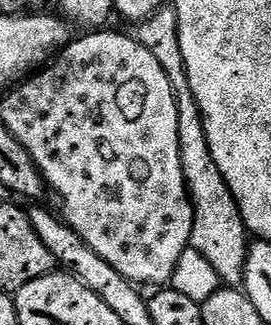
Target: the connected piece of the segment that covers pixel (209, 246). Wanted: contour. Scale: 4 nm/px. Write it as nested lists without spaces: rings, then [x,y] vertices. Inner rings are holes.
[[[175,23],[168,25],[151,26],[152,37],[143,38],[144,46],[162,63],[166,75],[172,84],[172,90],[176,92],[176,106],[178,107],[178,147],[180,148],[180,166],[184,183],[188,186],[188,196],[192,199],[192,210],[194,211],[194,227],[192,228],[192,244],[186,251],[182,251],[182,259],[178,259],[178,267],[174,267],[171,288],[177,289],[182,295],[187,295],[189,299],[203,303],[210,299],[222,287],[222,282],[228,287],[240,287],[244,283],[244,265],[248,262],[248,246],[250,244],[250,234],[244,220],[242,211],[222,175],[218,171],[218,163],[214,163],[214,155],[210,155],[210,143],[206,139],[204,130],[204,120],[202,111],[194,99],[194,91],[190,91],[190,79],[186,75],[186,67],[182,59],[182,51],[178,43],[178,27]]]

